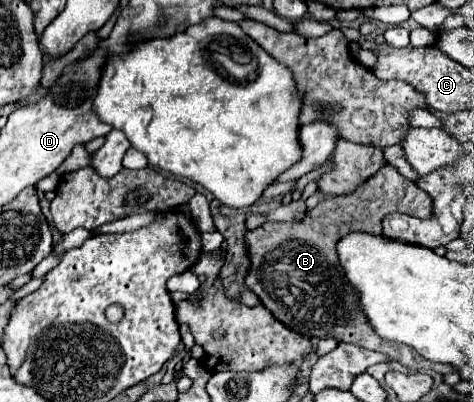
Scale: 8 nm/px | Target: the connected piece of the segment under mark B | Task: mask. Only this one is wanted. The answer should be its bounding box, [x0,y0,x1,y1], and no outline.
[245,165,453,375]

